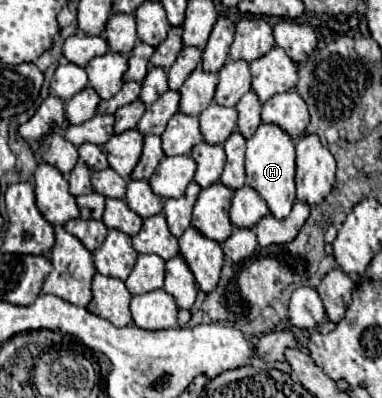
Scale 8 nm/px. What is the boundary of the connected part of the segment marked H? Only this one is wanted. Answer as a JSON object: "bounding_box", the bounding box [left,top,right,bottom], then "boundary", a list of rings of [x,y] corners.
{"bounding_box":[246,125,296,219],"boundary":[[[260,125],[256,135],[246,143],[246,183],[266,201],[270,215],[274,215],[276,219],[286,219],[296,201],[294,159],[296,155],[290,135],[276,125]]]}

